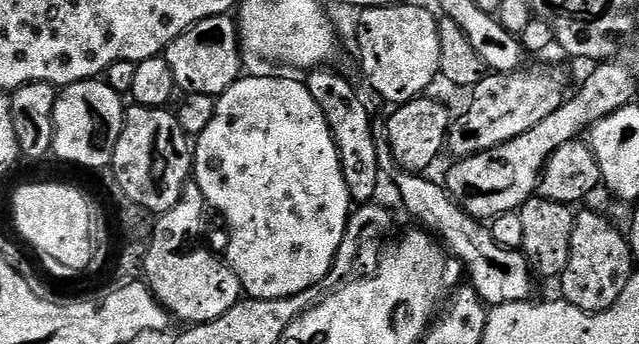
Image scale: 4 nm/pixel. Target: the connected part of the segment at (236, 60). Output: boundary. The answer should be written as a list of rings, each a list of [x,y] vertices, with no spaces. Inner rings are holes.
[[[231,16],[202,19],[169,43],[163,57],[170,63],[177,90],[198,97],[217,98],[242,76],[240,30]]]

